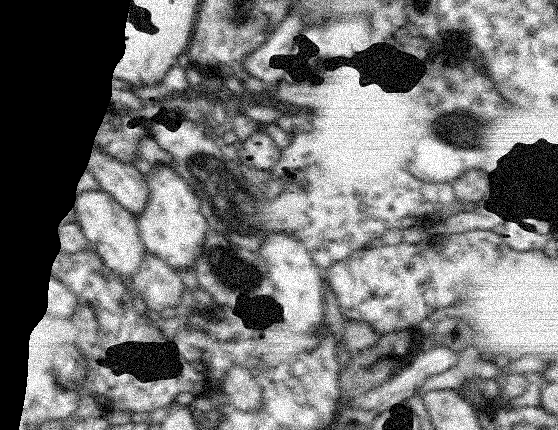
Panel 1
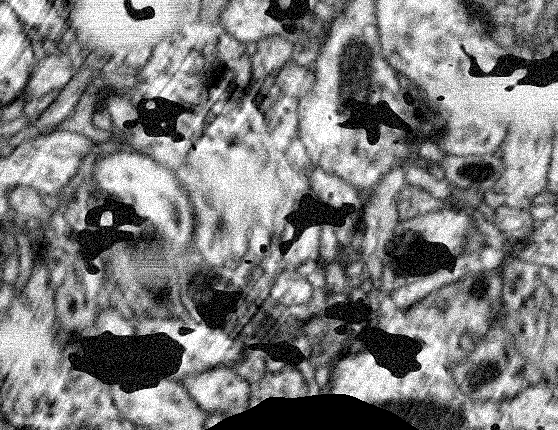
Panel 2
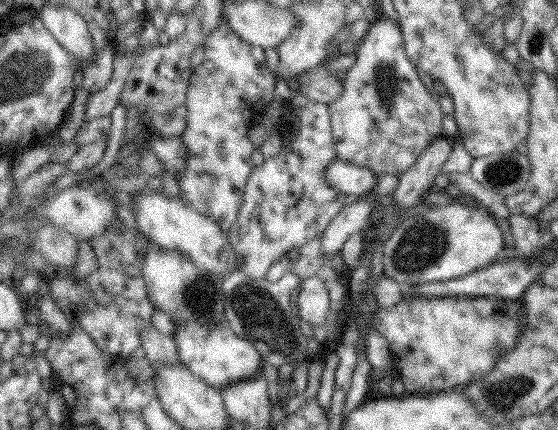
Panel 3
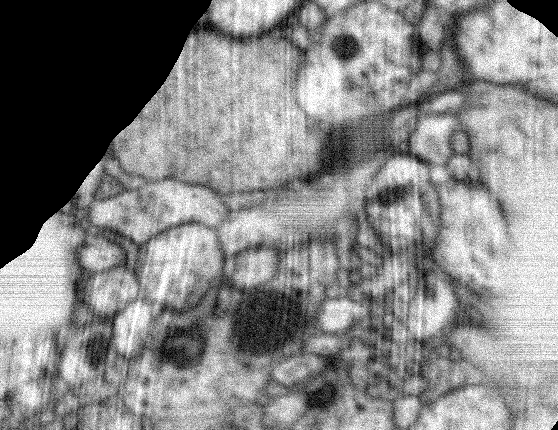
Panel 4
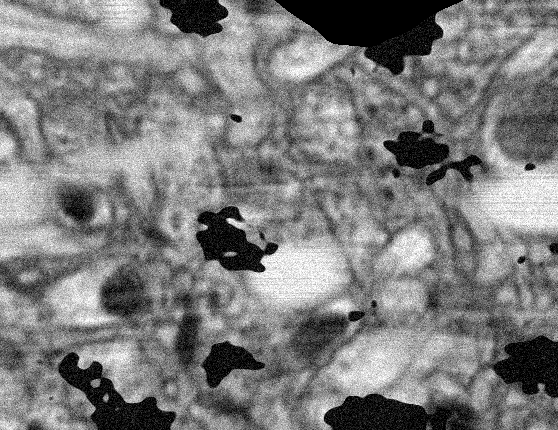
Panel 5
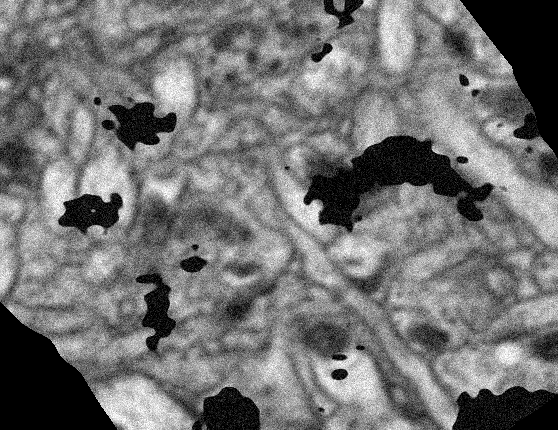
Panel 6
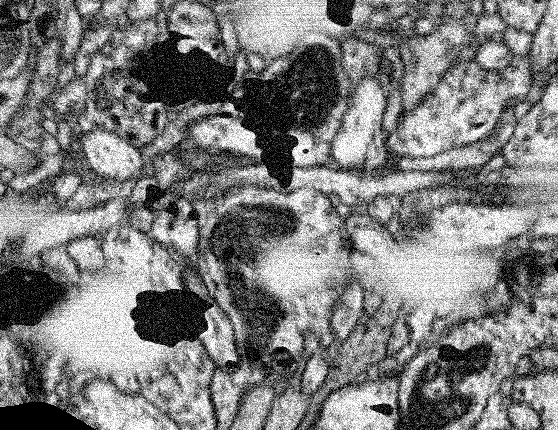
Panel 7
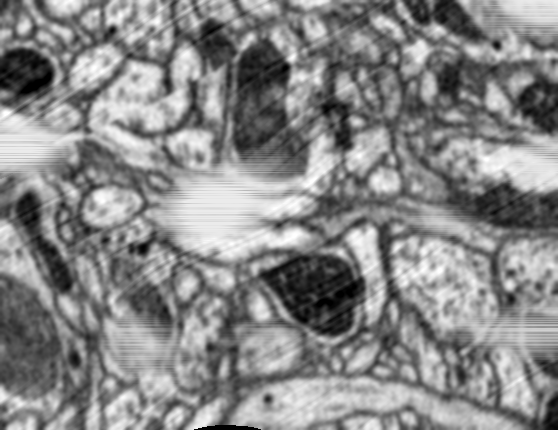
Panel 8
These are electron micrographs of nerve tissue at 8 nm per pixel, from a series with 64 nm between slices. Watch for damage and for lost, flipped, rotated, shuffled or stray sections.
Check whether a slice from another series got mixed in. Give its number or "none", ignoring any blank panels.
4

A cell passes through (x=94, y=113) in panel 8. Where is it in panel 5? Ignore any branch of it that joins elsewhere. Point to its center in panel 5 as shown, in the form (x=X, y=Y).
(x=370, y=363)

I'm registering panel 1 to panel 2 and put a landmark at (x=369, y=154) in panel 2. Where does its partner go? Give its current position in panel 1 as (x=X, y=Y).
(x=422, y=108)

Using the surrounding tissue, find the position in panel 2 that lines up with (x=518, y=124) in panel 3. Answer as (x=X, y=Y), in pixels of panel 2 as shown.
(x=498, y=122)

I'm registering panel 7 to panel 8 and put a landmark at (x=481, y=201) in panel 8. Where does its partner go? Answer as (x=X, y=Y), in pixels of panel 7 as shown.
(x=476, y=191)

